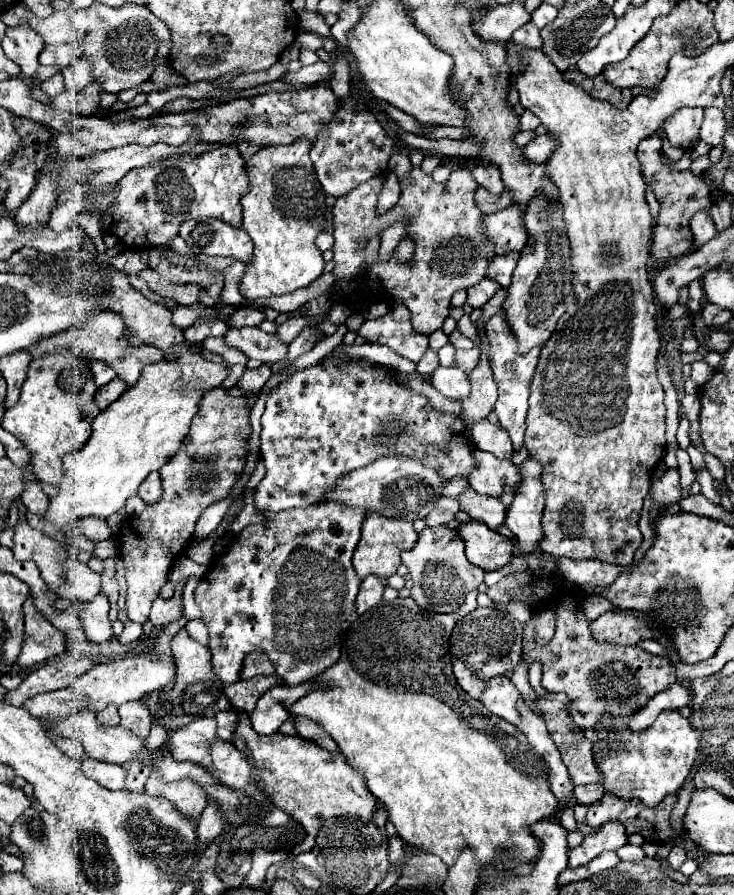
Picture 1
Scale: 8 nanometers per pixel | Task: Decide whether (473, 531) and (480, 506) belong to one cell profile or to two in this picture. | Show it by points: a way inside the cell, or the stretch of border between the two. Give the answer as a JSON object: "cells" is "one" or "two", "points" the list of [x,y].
{"cells":"two","points":[[472,519],[477,520],[478,522],[483,522],[486,526],[488,526],[488,528],[491,528],[492,530],[496,531]]}

